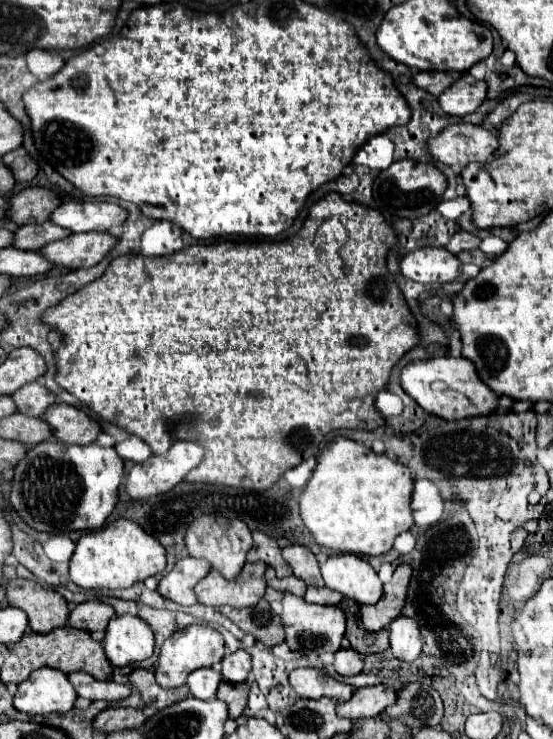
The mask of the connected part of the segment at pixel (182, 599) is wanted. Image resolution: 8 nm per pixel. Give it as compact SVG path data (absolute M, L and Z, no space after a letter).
M184 557L180 559L170 573L166 573L158 583L158 593L170 601L176 601L180 605L194 605L194 585L210 573L208 563L204 559L192 559Z

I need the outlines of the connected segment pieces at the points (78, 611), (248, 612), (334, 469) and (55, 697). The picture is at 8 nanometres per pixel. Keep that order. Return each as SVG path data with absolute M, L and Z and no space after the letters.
M86 601L76 605L68 615L68 627L84 631L104 631L108 621L114 617L114 609L100 601Z
M260 599L254 607L232 609L228 615L244 633L254 635L256 641L266 647L274 647L284 641L284 629L280 617L270 609L266 599Z
M346 437L324 447L316 469L300 493L300 519L316 545L334 553L382 555L402 531L414 527L410 511L410 469L384 453L374 453Z
M38 669L32 671L28 679L18 685L18 693L14 695L14 707L28 715L50 715L50 713L68 713L74 705L76 691L68 683L68 677L56 669Z

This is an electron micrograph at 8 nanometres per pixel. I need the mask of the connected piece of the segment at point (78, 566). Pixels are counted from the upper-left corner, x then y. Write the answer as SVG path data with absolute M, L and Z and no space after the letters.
M118 519L98 531L84 533L70 559L70 581L82 589L128 589L146 577L162 573L166 567L164 547L138 523Z

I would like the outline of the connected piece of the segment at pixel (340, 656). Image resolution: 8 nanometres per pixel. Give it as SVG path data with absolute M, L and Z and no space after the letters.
M338 649L334 655L334 669L338 675L342 677L350 677L350 675L358 675L364 667L362 663L362 655L352 651L352 649Z

